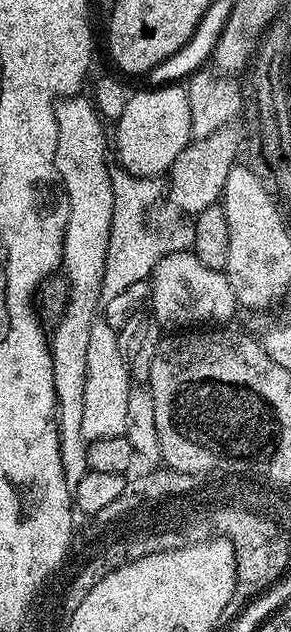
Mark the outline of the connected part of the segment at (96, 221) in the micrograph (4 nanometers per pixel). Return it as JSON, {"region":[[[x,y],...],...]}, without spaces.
{"region":[[[79,93],[69,97],[63,97],[57,100],[54,112],[56,113],[56,125],[58,126],[58,144],[56,145],[56,165],[58,166],[58,177],[62,181],[62,187],[66,190],[66,195],[70,198],[70,212],[68,213],[68,225],[64,233],[64,249],[62,250],[61,270],[64,272],[64,278],[68,284],[68,302],[66,310],[63,311],[60,322],[57,324],[58,332],[51,334],[48,339],[50,349],[50,359],[54,365],[52,367],[52,381],[54,382],[54,392],[56,393],[56,409],[54,414],[58,424],[58,440],[60,441],[60,465],[64,465],[64,481],[71,489],[76,485],[80,485],[81,478],[85,477],[86,472],[90,470],[88,465],[88,457],[86,456],[87,437],[82,432],[84,429],[84,385],[88,377],[88,340],[92,338],[92,325],[100,315],[100,296],[102,293],[102,282],[104,281],[104,261],[108,257],[108,237],[112,229],[112,205],[114,204],[114,194],[112,193],[112,185],[110,184],[111,164],[106,164],[106,143],[108,147],[108,131],[104,126],[104,120],[98,113],[97,107],[89,98],[85,99],[85,94]]]}

